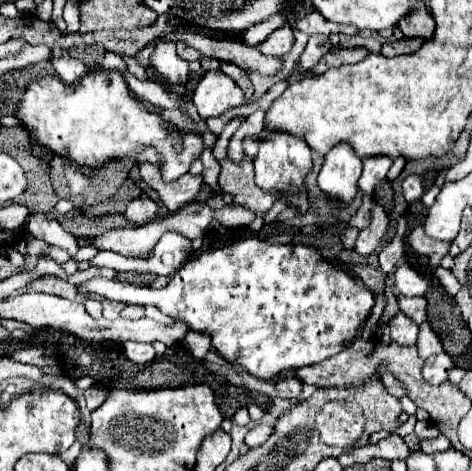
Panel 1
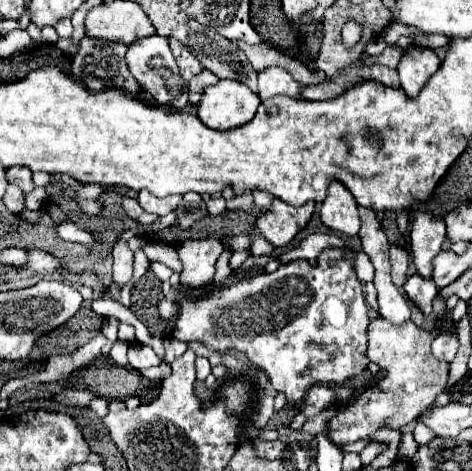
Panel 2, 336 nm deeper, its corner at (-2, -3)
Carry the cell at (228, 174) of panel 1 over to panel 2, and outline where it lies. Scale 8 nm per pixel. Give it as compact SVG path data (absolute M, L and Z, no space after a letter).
M255 225L249 227L249 237L251 237L251 241L253 241L253 245L251 245L251 255L255 255L255 257L275 255L275 247L269 245L269 241L263 241L263 237L259 237L259 235L255 233Z

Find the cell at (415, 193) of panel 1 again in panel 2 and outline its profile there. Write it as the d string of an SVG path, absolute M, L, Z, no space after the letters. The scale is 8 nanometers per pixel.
M417 211L411 221L411 251L417 273L425 279L431 279L433 257L441 251L445 239L445 223L431 217L429 213Z

